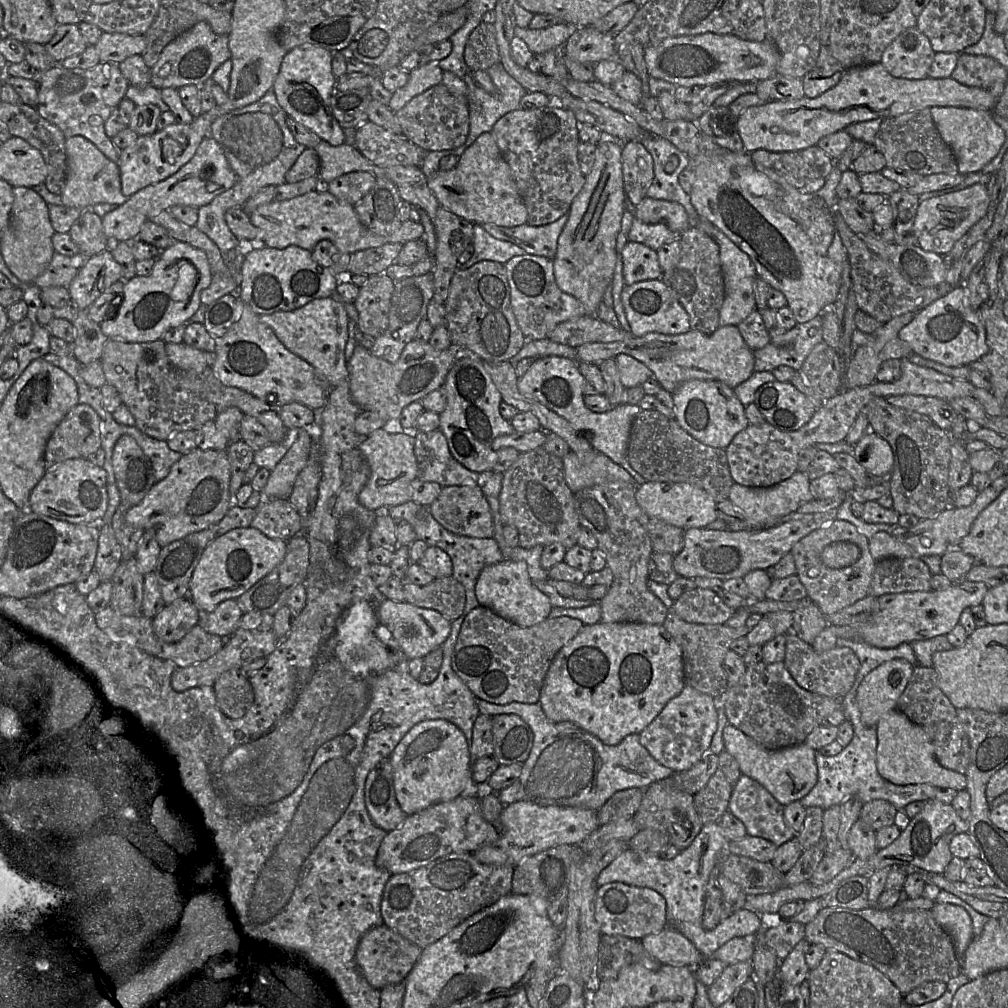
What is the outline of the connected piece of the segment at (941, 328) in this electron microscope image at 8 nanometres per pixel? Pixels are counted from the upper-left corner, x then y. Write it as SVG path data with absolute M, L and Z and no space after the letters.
M958 285L919 311L910 323L900 330L899 338L906 342L915 354L949 367L968 366L988 352L984 323L979 312L970 307L965 285Z

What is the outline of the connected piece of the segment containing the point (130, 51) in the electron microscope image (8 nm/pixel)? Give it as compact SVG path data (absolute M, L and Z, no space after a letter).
M103 32L95 47L100 62L120 63L132 55L141 55L146 39L144 35Z

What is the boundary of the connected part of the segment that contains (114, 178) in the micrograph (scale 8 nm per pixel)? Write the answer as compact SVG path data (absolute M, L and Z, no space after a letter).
M72 136L65 142L67 178L61 193L62 205L90 209L99 203L122 205L128 199L121 191L120 170L91 141L83 136Z

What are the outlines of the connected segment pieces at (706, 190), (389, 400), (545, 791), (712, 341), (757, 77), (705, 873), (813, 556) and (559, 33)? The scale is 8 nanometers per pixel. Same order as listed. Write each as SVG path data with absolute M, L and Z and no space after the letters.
M726 148L713 150L692 158L690 168L694 173L690 198L699 216L709 220L750 257L758 277L785 295L787 306L797 323L808 322L825 307L834 305L844 266L849 262L848 252L834 223L839 201L836 189L842 176L835 162L825 185L814 193L793 187L774 170L753 162L746 151L736 153Z
M410 341L396 363L390 363L371 354L370 350L356 344L351 359L347 362L349 389L353 401L362 411L376 411L387 422L389 419L399 420L403 408L415 401L421 401L427 394L442 387L448 372L456 361L456 349L451 345L448 349L437 350L429 342Z
M477 699L477 705L480 714L490 717L516 714L531 728L533 746L523 763L520 782L524 800L538 806L585 807L599 811L616 792L629 788L646 789L675 774L651 756L640 743L638 734L628 735L619 744L608 746L572 722L551 721L539 702L497 705Z
M719 326L716 331L706 335L700 331L691 329L689 332L679 335L665 335L651 332L642 337L631 337L623 341L611 343L585 343L577 349L578 362L593 363L599 366L604 360L615 358L618 354L627 354L644 363L659 381L661 386L673 395L677 387L689 380L715 380L720 381L734 389L746 381L754 371L754 354L745 343L738 326Z
M706 32L698 35L669 37L655 46L644 47L644 59L649 76L677 86L706 86L718 82L759 82L774 76L780 54L768 38L760 41L743 40L735 35Z
M715 822L704 825L691 845L671 860L662 860L658 855L646 855L627 849L600 872L596 885L600 887L612 882L621 882L657 891L666 901L667 927L675 929L690 940L704 958L710 958L730 939L754 936L762 929L760 915L744 907L733 912L727 919L721 920L712 930L705 930L702 926L710 875L726 850L727 842L722 827Z
M836 518L795 543L791 552L795 560L796 575L804 585L807 597L819 607L825 617L868 595L877 561L870 553L868 538L861 534L851 522Z
M562 23L542 29L515 26L514 36L522 39L533 54L543 54L551 49L563 47L575 26Z

